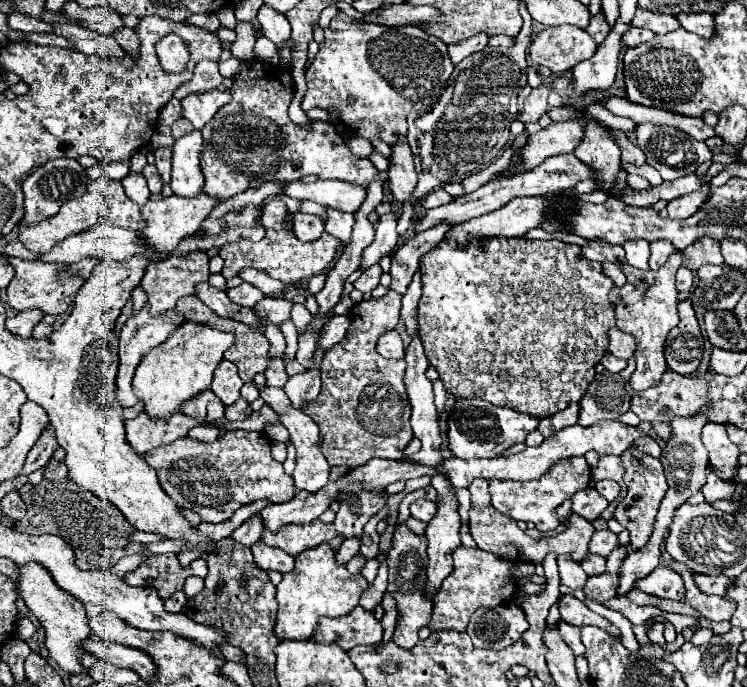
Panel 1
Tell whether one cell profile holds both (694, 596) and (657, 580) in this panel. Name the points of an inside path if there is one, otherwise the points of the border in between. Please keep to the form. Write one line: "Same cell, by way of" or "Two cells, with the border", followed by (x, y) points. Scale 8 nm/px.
Two cells, with the border (668, 565), (684, 581), (686, 592), (682, 602)

